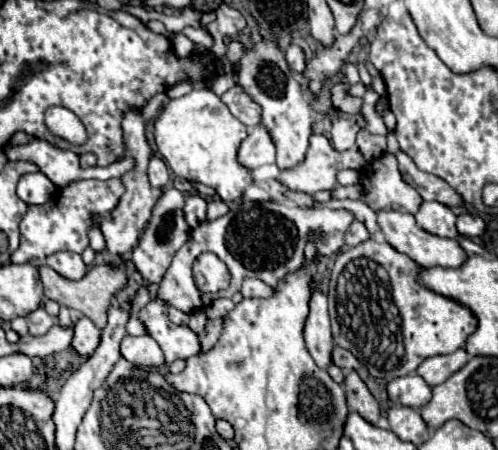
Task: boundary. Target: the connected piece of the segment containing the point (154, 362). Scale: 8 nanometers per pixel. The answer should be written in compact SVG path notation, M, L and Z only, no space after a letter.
M149 334L139 336L139 338L125 336L121 342L121 356L125 360L133 362L135 366L145 368L145 370L159 368L165 364L165 358L163 358L159 344Z

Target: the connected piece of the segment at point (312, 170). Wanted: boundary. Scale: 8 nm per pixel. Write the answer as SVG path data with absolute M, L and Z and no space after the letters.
M313 134L311 142L309 142L309 150L305 154L305 160L299 162L295 168L289 170L281 170L281 174L277 176L277 180L287 186L289 190L295 192L305 192L305 194L315 194L319 190L331 190L335 186L335 174L343 168L361 168L365 166L365 158L359 152L359 148L351 148L347 152L337 152L333 150L333 146L329 144L329 140L321 134Z

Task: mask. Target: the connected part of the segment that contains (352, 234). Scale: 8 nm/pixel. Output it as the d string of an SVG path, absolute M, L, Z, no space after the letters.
M353 220L349 230L345 232L345 246L349 246L349 248L357 246L357 244L361 244L367 238L369 238L369 232L367 232L365 224L361 224L359 220Z

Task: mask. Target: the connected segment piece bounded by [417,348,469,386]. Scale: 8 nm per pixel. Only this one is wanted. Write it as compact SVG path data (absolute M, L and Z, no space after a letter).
M461 348L453 354L441 354L441 356L433 356L427 358L419 368L417 374L429 384L429 386L437 386L441 382L445 382L445 378L449 378L449 374L457 372L461 366L465 366L465 362L469 360L469 354Z

